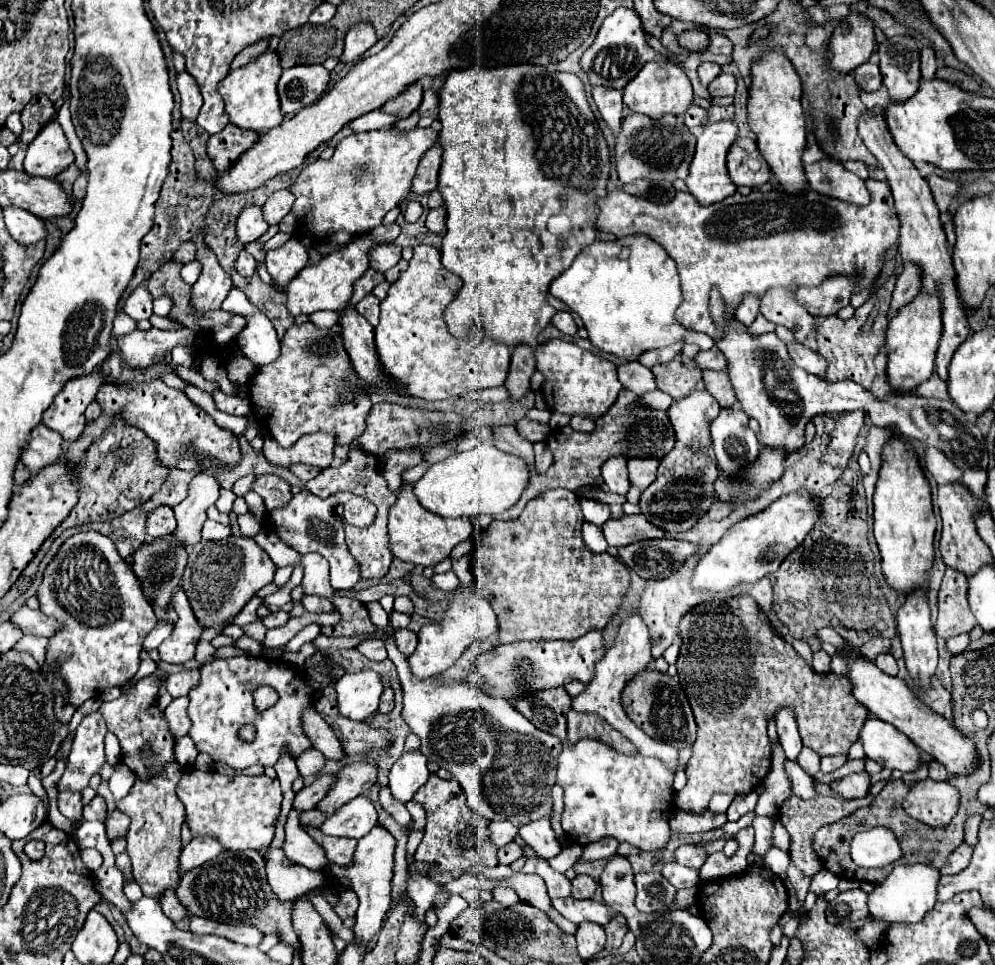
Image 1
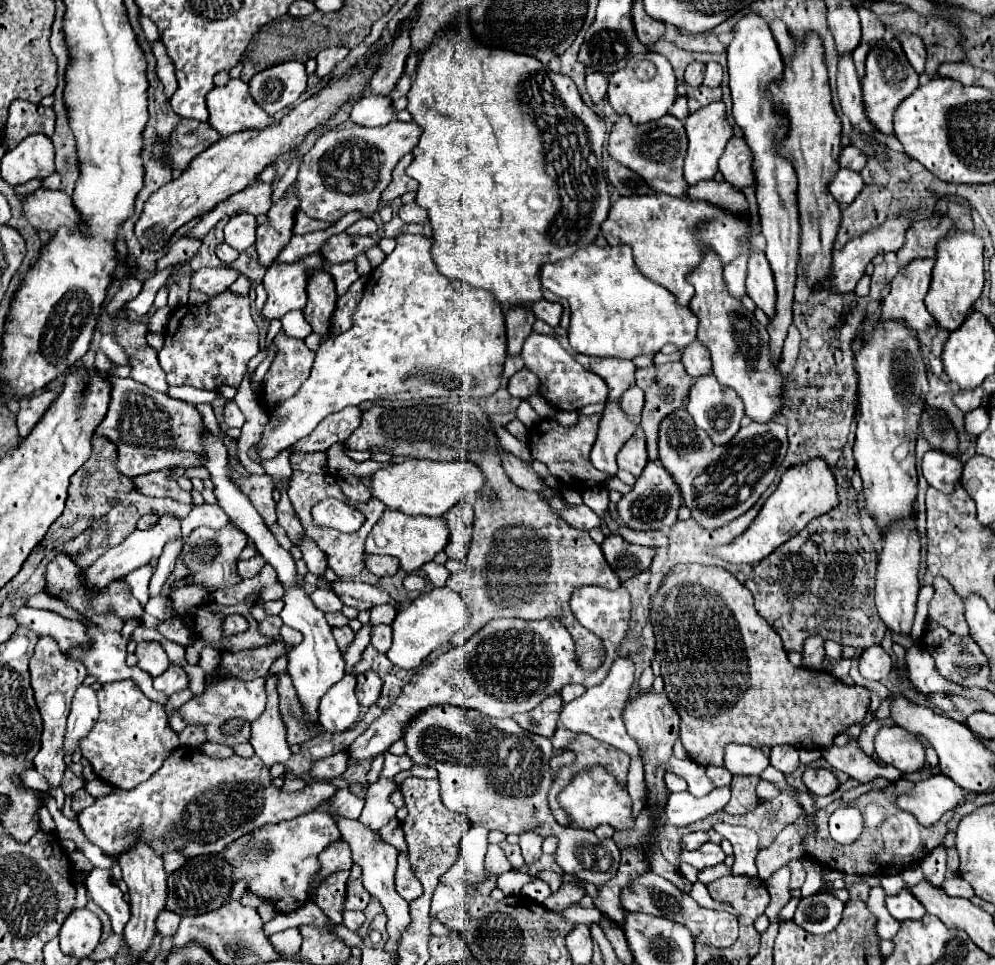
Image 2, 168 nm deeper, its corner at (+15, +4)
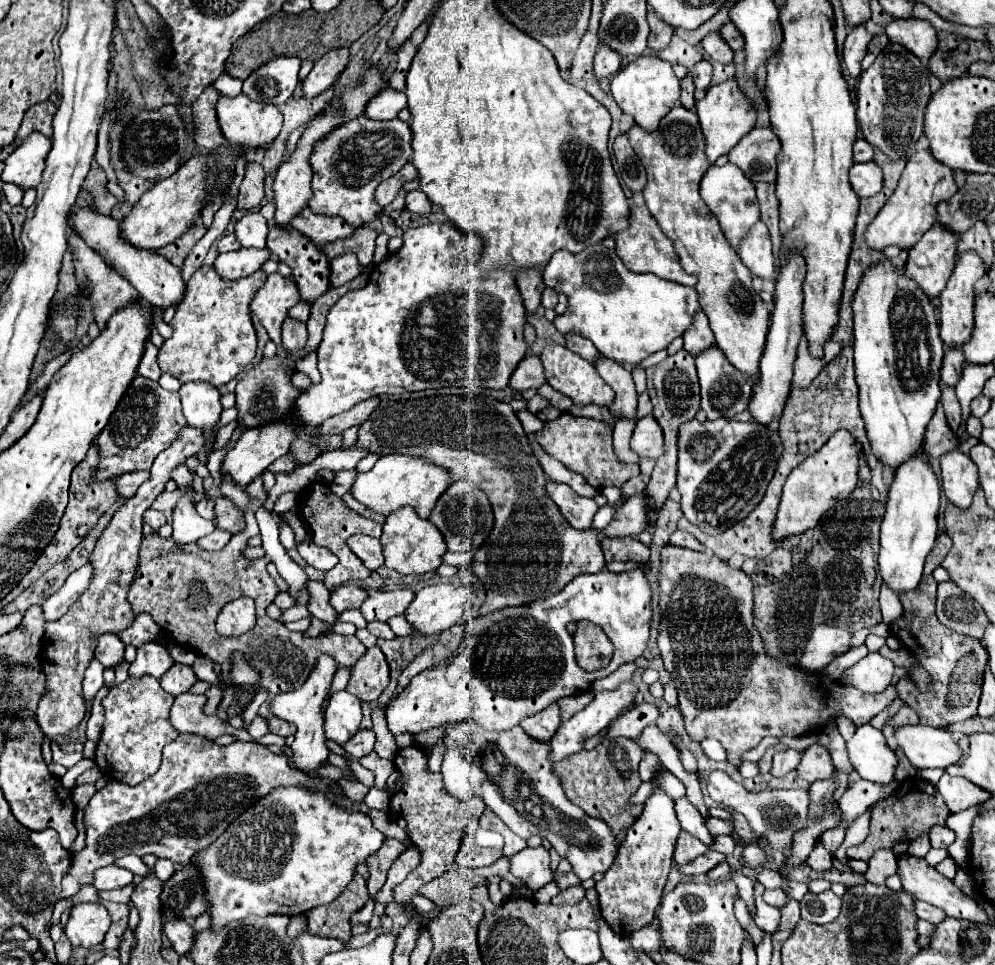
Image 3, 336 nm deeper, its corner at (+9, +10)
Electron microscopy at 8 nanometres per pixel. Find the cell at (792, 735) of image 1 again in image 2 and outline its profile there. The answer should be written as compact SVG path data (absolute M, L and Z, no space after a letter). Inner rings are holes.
M777 745L771 748L769 762L783 774L791 774L799 766L799 749L789 745Z

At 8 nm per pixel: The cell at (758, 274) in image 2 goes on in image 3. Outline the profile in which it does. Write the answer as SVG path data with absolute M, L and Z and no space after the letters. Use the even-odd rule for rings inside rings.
M759 220L751 226L747 236L739 244L739 256L743 264L765 282L773 276L773 254L771 254L771 238L767 226Z

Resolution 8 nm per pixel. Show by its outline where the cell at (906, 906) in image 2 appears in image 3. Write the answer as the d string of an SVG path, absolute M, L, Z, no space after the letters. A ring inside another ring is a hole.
M915 900L915 910L917 910L917 916L921 920L933 922L933 924L939 924L943 918L947 918L947 914L941 908L935 908L935 906L925 904L925 902L919 902L919 900Z

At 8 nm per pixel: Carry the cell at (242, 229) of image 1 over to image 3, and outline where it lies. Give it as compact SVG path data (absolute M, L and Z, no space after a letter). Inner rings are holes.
M247 214L235 226L235 236L243 248L265 248L267 220L261 214Z

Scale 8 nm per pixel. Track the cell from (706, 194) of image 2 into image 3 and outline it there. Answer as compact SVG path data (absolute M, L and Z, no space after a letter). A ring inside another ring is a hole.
M727 162L721 168L711 166L701 180L701 196L707 202L707 206L711 208L711 212L719 218L729 242L737 248L739 240L743 240L743 236L747 234L751 224L755 224L755 220L759 220L759 206L757 206L753 182L731 162Z

